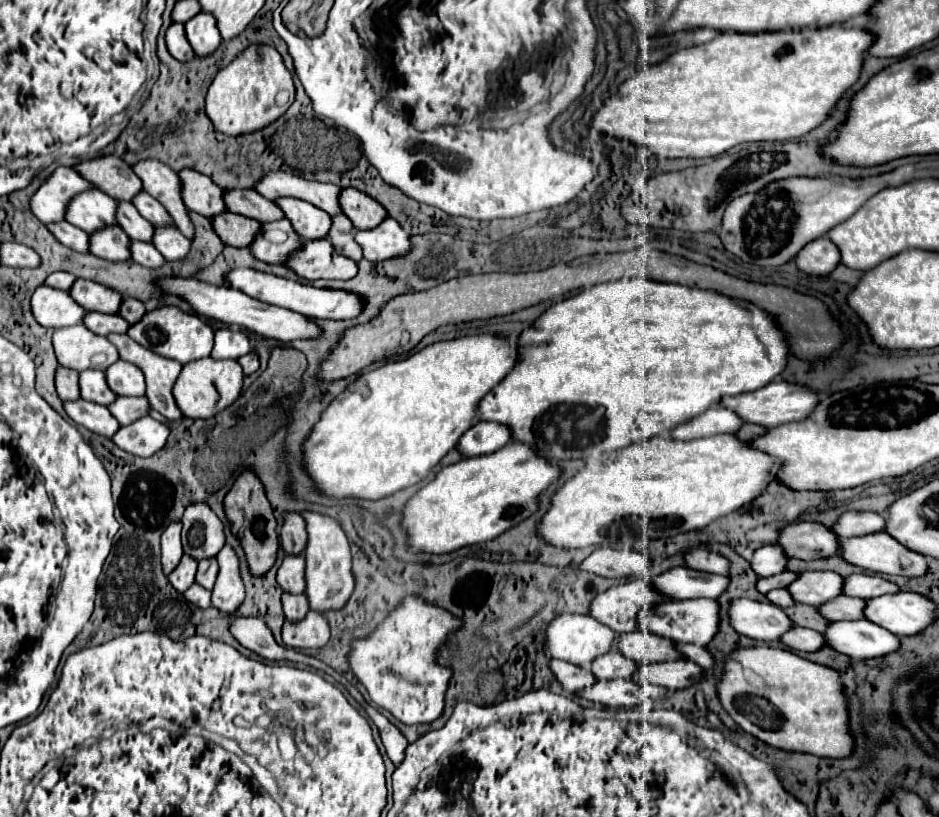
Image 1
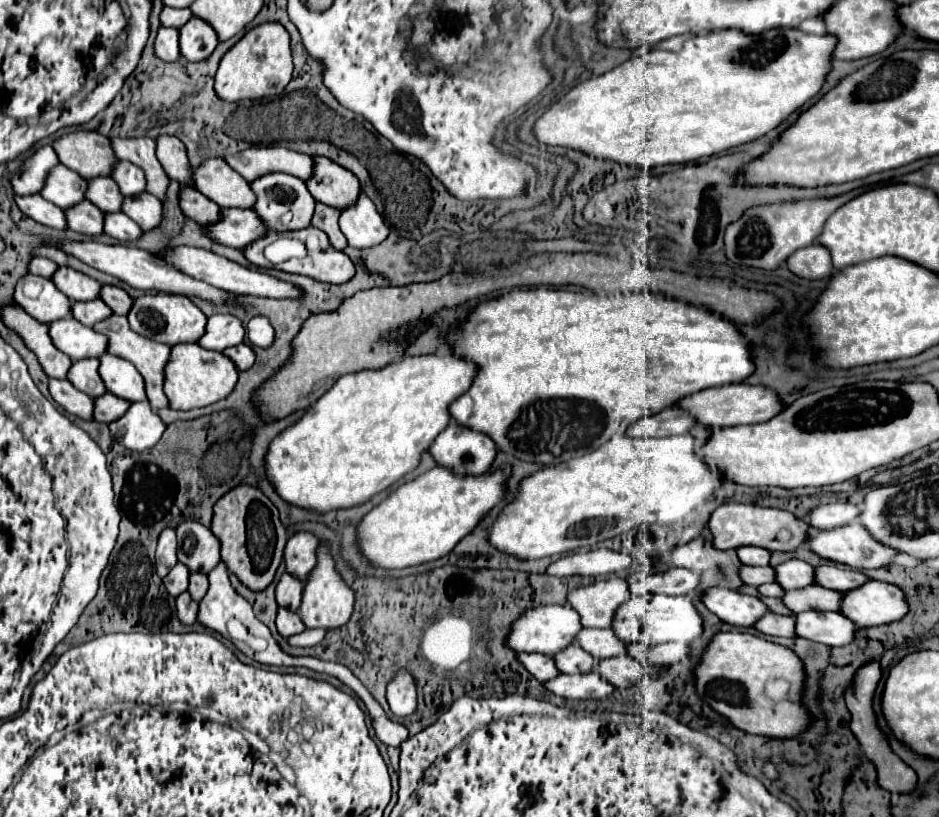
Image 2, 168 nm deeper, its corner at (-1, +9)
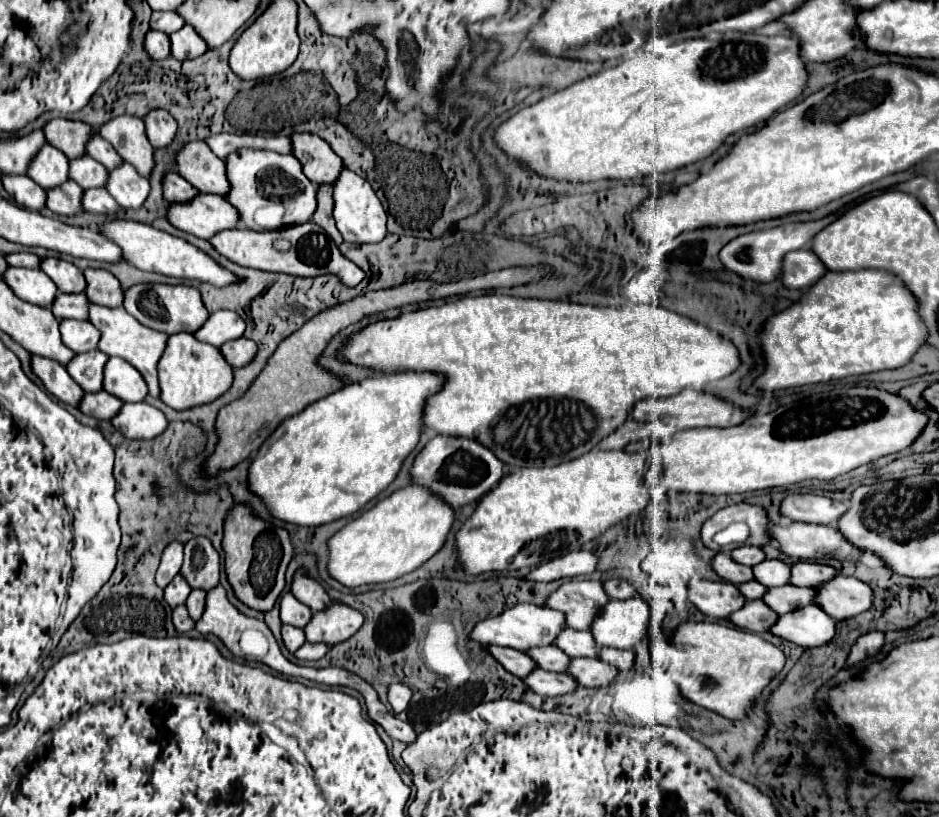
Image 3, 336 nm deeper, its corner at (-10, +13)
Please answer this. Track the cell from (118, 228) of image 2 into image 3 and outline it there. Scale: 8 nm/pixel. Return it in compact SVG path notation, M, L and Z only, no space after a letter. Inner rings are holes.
M87 189L83 195L83 207L89 213L99 213L99 215L117 215L121 207L113 197L109 197L107 189Z

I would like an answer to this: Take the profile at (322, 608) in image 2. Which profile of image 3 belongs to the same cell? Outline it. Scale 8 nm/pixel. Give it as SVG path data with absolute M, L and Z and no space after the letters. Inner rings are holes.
M333 601L325 613L313 613L311 621L305 625L305 637L309 643L323 641L327 645L335 645L357 633L361 625L361 611L341 601Z

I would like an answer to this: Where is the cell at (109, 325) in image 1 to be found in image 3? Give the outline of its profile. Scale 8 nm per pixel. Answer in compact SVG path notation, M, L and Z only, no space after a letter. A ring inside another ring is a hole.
M59 293L51 311L55 317L61 317L61 319L89 319L89 297L85 297L85 293L79 293L79 295L65 295L65 293Z

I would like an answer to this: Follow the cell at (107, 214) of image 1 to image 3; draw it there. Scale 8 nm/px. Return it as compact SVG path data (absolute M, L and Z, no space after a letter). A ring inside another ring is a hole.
M45 145L29 165L27 175L43 189L55 189L69 181L69 159L53 145Z

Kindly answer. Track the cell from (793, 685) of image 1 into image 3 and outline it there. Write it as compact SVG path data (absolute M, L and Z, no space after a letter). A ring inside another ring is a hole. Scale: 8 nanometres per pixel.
M683 623L673 635L673 679L683 697L729 719L745 719L757 697L785 667L785 653L771 641L721 623Z

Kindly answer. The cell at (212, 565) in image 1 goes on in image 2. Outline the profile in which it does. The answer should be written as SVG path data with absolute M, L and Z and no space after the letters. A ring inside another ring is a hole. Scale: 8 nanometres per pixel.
M194 573L190 575L190 587L188 587L188 593L192 597L192 601L202 601L202 597L206 595L206 589L208 589L208 577L204 577L204 573Z

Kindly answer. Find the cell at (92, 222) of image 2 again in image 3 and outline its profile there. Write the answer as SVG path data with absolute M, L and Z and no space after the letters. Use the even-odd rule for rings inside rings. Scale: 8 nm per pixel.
M67 181L65 185L47 191L47 207L57 215L79 215L83 213L81 193L83 189L75 181Z

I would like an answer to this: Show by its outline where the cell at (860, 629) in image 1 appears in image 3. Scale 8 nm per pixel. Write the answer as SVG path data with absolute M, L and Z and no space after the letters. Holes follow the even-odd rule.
M807 605L781 615L771 633L801 647L819 647L829 643L837 631L833 617L827 617L827 613L817 605Z

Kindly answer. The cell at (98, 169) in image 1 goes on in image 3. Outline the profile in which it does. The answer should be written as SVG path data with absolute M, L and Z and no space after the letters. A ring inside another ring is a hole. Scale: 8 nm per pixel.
M53 119L43 129L45 139L63 151L69 159L87 155L85 145L89 143L89 137L93 137L97 131L83 123L83 121L69 121L69 119Z

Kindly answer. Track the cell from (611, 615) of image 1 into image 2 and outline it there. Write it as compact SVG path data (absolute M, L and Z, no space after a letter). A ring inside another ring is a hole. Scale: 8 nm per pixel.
M614 577L606 581L596 581L586 587L578 587L568 593L568 605L580 613L580 623L584 627L606 629L612 625L612 617L620 603L630 597L626 579Z

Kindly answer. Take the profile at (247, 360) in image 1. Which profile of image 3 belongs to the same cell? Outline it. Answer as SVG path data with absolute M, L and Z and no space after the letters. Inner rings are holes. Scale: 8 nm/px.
M239 337L239 339L227 341L225 345L221 345L219 351L229 361L229 365L237 369L237 367L245 367L245 365L249 365L249 361L253 361L253 357L257 355L257 345L247 337Z

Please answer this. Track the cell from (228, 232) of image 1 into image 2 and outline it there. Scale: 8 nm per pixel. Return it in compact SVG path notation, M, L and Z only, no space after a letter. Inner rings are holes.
M188 185L180 189L180 209L186 217L202 225L208 225L208 221L216 221L216 217L220 217L220 207Z

